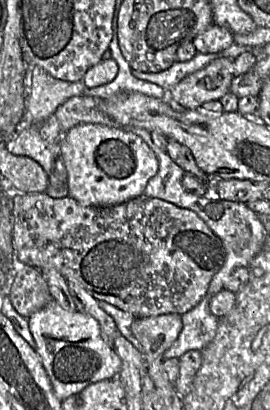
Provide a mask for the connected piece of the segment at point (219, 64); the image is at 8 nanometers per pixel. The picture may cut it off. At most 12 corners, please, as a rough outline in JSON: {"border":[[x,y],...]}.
{"border":[[215,59],[170,94],[187,110],[228,93],[233,59]]}

